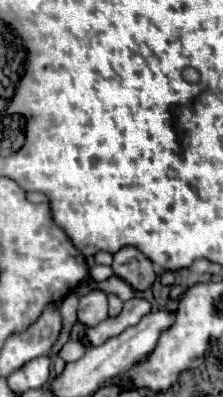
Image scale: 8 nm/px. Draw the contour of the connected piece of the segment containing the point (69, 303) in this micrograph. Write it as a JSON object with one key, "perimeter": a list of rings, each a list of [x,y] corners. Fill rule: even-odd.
{"perimeter":[[[70,293],[64,301],[62,301],[62,317],[64,317],[64,331],[62,331],[62,335],[60,335],[60,339],[58,339],[58,343],[52,347],[52,351],[50,351],[50,357],[52,355],[56,355],[60,349],[62,349],[62,345],[68,341],[68,333],[70,333],[70,329],[72,329],[72,325],[76,323],[76,307],[78,307],[78,295],[76,293]]]}

